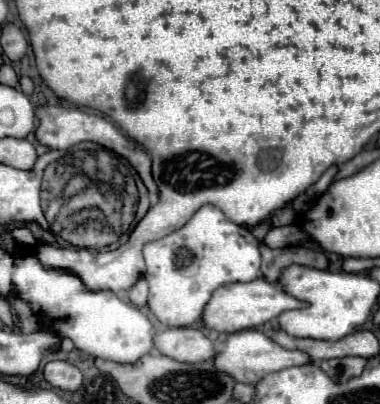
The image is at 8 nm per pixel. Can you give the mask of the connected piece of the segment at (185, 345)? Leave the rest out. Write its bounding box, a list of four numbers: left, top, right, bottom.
[156,327,218,363]

